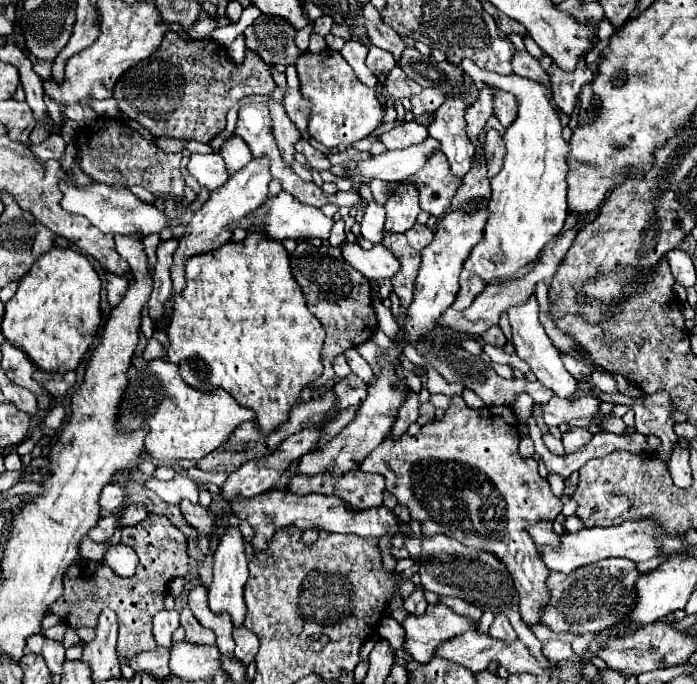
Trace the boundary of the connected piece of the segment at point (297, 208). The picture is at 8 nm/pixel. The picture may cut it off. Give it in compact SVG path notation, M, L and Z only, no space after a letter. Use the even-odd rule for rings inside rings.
M289 192L269 196L265 206L269 208L269 212L263 218L255 220L253 226L261 224L269 238L275 240L329 238L331 218L327 218L319 208L299 202Z

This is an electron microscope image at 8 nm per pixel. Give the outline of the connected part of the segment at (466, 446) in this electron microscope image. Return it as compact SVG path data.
M461 396L451 398L451 406L445 412L441 422L431 422L421 428L417 436L409 436L407 432L393 440L389 434L365 460L359 462L359 470L377 472L385 476L385 488L397 496L399 504L409 508L411 520L421 522L423 536L445 534L465 544L467 548L491 552L497 560L507 568L513 578L515 590L519 594L519 614L523 622L537 624L539 610L547 600L547 568L537 560L537 550L529 534L525 532L525 524L535 524L537 520L553 520L563 504L557 496L553 496L545 478L539 476L537 460L523 460L517 454L519 446L519 430L517 418L509 406L489 406L481 410L467 408Z

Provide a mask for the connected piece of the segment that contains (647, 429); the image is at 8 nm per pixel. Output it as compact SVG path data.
M595 390L595 394L603 402L615 402L615 404L627 404L635 412L635 428L643 436L657 436L661 438L661 446L657 450L657 456L661 456L665 462L669 460L669 448L677 444L677 434L673 430L673 400L669 392L659 390L651 396L643 398L627 398L621 392L615 394L605 394L601 390Z

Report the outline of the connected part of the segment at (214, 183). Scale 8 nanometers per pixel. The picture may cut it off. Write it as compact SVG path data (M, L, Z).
M193 154L189 164L187 164L187 170L207 190L217 190L227 180L225 162L223 162L223 158L219 154L207 154L207 156Z

